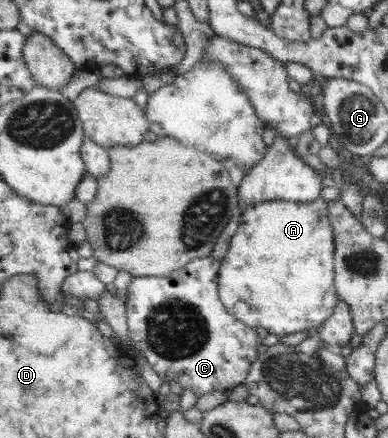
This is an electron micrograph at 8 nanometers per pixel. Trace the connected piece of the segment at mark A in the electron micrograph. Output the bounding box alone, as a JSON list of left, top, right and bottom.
[215,198,339,337]

